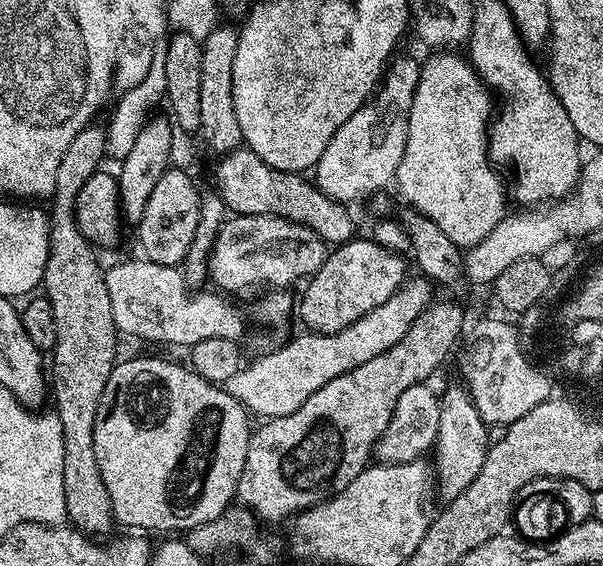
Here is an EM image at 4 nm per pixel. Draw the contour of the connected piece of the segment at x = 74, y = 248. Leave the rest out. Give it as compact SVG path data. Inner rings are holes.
M105 126L85 127L72 137L64 157L60 157L52 196L54 204L48 207L50 248L40 284L41 290L46 290L43 291L44 298L52 305L52 317L56 317L56 345L52 352L54 364L49 364L48 371L52 376L52 410L60 417L60 429L64 433L66 518L79 531L91 537L109 536L109 531L116 527L112 505L108 501L108 489L104 489L100 465L96 465L94 426L100 397L104 397L104 385L108 385L108 377L119 358L120 332L112 317L106 271L98 260L99 252L94 244L80 233L74 206L80 189L84 189L84 181L98 172L103 166L102 159L107 158L106 139Z

